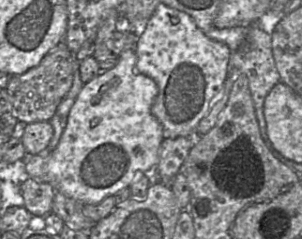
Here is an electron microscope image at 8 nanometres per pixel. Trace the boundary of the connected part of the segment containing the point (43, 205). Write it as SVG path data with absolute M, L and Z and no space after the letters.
M32 177L21 184L24 207L35 216L45 217L52 213L55 188L48 182L38 181Z

